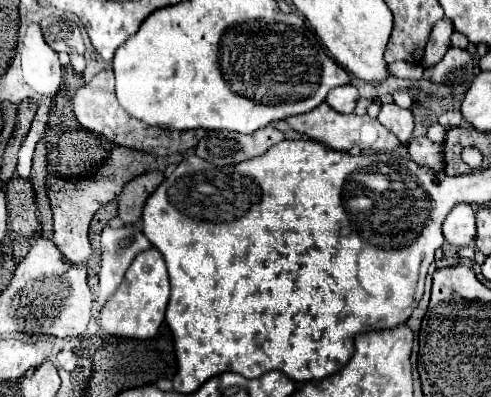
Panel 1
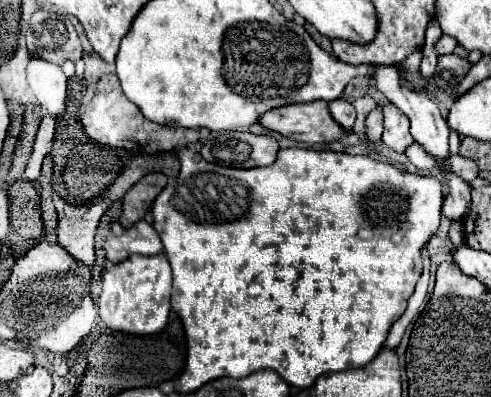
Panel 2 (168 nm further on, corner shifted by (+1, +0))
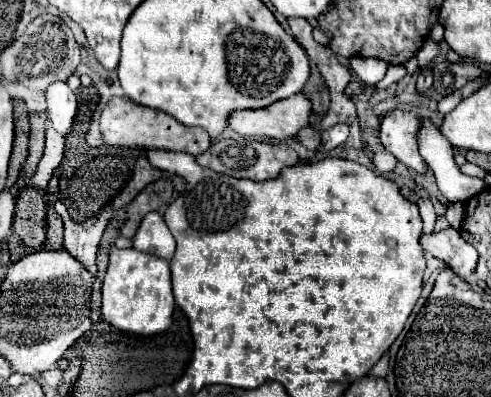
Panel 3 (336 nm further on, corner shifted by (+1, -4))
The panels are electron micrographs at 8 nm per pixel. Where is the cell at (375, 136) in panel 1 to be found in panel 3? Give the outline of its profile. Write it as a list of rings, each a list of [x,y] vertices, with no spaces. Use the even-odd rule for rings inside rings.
[[[305,93],[287,97],[265,109],[245,109],[229,117],[229,127],[245,137],[273,137],[289,139],[297,137],[301,129],[311,125],[313,105]]]

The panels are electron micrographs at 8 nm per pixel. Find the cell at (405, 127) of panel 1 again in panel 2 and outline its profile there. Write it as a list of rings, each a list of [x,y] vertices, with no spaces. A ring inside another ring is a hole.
[[[389,103],[383,107],[383,115],[385,115],[383,143],[393,151],[403,153],[413,143],[413,137],[409,133],[409,119],[395,105]]]

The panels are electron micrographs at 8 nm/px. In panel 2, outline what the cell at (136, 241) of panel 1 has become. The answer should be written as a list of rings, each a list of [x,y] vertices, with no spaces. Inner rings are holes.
[[[141,219],[133,227],[125,229],[125,233],[119,237],[107,235],[103,249],[107,253],[109,263],[119,263],[133,253],[157,255],[163,251],[163,243],[161,243],[155,227],[149,221]]]

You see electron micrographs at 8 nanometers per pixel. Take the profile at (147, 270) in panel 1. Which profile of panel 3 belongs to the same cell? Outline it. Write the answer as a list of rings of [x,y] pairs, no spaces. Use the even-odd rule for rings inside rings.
[[[111,249],[109,267],[103,279],[103,319],[119,331],[135,335],[163,333],[173,321],[173,293],[169,261],[135,251],[135,249]]]

